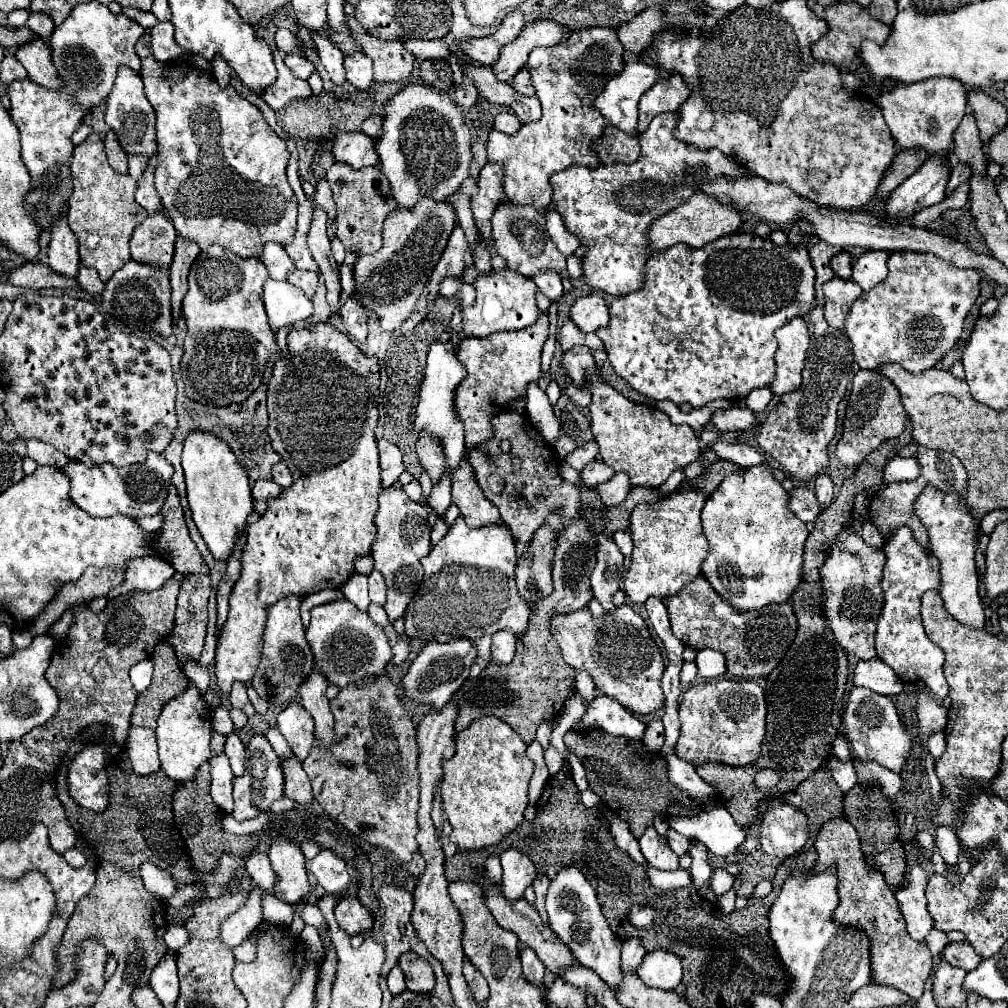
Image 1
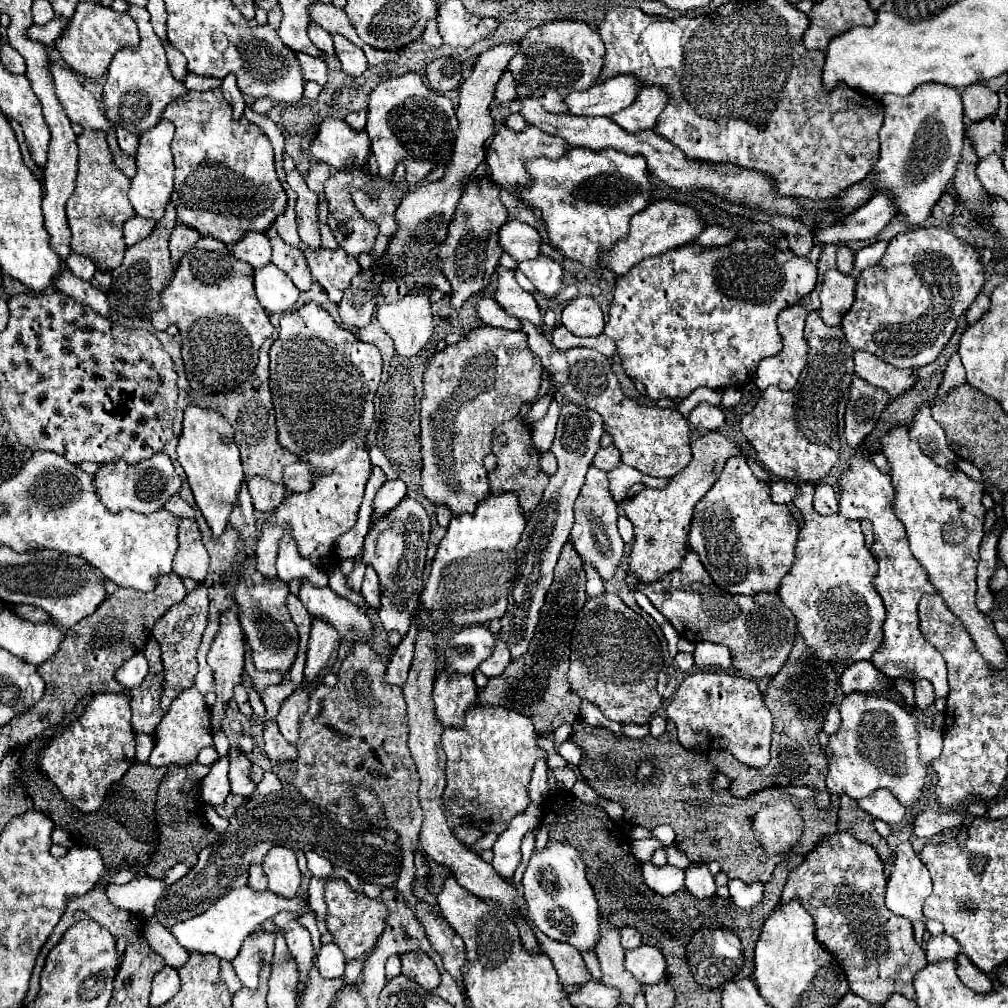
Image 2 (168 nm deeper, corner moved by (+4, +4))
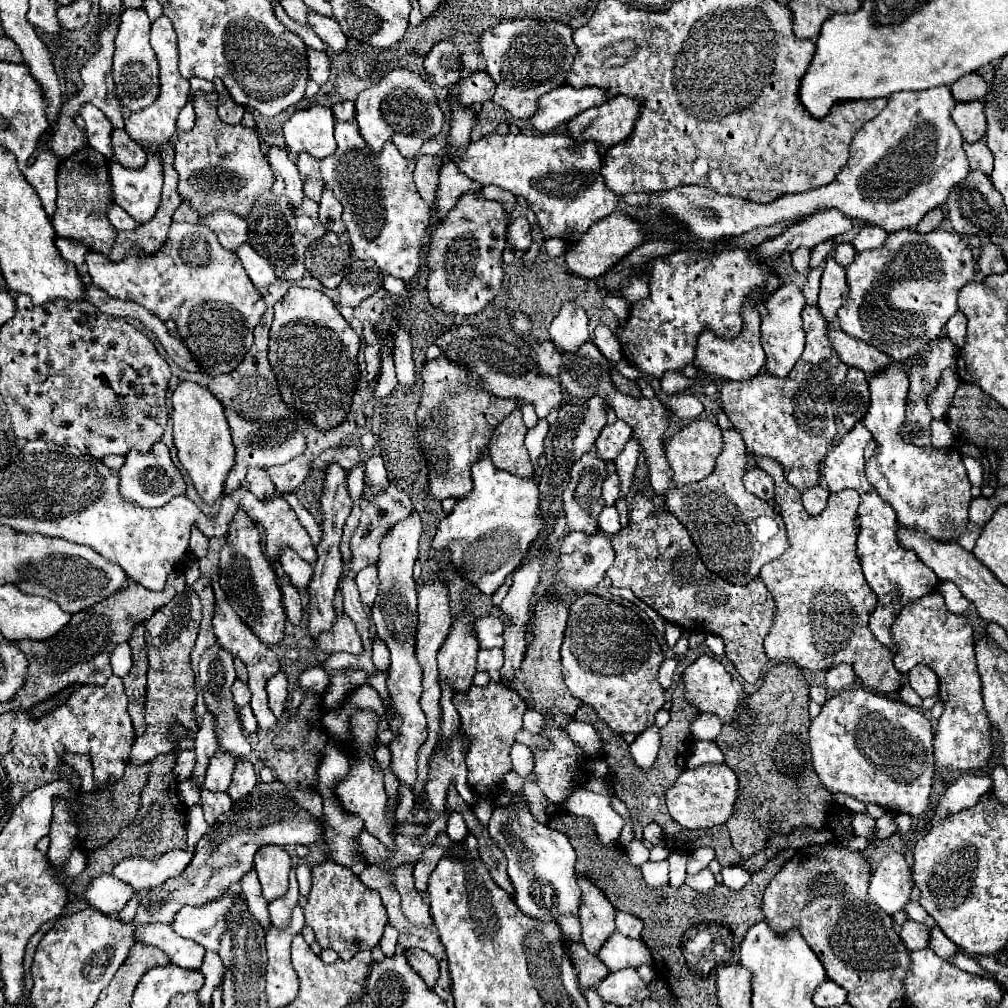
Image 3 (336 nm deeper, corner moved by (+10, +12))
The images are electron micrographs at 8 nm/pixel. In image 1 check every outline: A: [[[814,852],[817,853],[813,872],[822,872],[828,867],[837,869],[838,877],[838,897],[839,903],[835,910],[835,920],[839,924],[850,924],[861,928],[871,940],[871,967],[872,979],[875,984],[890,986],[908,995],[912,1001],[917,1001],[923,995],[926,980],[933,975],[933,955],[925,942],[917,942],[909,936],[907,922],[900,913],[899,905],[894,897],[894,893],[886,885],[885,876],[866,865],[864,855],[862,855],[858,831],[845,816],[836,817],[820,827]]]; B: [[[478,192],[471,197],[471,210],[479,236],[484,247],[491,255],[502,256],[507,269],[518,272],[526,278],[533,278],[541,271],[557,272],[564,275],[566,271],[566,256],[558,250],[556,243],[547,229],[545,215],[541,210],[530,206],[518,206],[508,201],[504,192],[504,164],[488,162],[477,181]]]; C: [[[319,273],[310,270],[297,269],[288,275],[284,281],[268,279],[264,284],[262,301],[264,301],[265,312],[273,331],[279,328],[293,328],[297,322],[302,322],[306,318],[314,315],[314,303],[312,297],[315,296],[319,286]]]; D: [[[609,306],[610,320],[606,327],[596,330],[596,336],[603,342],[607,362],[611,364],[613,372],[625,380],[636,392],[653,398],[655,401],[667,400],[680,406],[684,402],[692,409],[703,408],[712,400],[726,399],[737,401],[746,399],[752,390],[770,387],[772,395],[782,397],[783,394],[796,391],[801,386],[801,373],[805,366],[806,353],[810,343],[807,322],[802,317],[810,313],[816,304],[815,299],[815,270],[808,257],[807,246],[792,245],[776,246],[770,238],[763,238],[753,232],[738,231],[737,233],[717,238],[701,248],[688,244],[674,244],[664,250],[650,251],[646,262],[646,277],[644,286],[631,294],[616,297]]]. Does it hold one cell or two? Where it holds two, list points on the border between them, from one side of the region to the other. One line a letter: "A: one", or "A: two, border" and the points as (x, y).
A: one
B: two, border (507, 201), (502, 201), (491, 214), (489, 219), (490, 245), (488, 248)
C: two, border (286, 280), (298, 287), (311, 299)
D: two, border (801, 317), (790, 319), (774, 332), (777, 343), (773, 355), (775, 375), (770, 386)

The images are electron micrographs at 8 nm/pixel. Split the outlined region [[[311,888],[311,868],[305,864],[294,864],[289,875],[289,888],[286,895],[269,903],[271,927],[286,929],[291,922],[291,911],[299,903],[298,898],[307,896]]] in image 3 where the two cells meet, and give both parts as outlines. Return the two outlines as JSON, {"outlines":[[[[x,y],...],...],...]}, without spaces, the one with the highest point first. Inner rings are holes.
{"outlines":[[[[294,864],[299,891],[302,896],[307,896],[312,888],[311,868],[305,864]]],[[[291,869],[289,875],[289,888],[286,895],[273,900],[269,903],[268,910],[270,916],[271,927],[278,929],[286,929],[291,922],[291,911],[298,905],[298,898],[302,897],[299,891],[298,880],[295,869]]]]}

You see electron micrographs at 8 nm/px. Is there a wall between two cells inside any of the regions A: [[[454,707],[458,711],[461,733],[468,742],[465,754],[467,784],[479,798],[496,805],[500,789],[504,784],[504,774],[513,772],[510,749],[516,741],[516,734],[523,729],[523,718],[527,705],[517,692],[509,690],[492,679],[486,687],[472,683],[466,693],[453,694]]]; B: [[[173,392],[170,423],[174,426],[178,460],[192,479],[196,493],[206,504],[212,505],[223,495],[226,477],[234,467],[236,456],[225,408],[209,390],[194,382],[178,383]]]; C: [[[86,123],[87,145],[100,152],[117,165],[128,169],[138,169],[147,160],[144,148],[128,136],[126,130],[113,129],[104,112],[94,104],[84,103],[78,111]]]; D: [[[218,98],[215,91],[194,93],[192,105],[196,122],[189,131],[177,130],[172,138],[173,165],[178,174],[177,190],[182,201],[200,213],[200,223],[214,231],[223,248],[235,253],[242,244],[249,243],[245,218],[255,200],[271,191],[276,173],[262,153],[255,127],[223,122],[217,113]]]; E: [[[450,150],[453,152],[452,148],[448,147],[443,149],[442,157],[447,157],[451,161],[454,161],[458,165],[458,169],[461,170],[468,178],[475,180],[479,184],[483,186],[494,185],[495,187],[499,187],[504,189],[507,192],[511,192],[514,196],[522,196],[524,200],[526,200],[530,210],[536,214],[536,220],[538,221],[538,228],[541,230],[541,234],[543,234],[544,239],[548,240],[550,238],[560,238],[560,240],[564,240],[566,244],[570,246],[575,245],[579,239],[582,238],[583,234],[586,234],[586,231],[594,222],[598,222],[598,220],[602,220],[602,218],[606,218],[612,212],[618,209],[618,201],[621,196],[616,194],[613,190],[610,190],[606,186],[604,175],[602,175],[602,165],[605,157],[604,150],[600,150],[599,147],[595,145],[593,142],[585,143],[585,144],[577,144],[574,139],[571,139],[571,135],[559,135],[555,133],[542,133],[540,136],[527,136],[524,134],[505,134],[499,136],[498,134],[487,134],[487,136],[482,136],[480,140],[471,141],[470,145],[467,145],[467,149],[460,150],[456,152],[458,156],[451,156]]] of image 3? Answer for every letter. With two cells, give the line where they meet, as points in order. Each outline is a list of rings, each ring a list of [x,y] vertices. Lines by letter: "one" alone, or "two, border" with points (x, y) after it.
A: one
B: one
C: two, border (113, 129), (110, 132), (112, 145), (110, 159)
D: two, border (201, 217), (217, 209), (226, 209), (233, 211), (244, 219)
E: one

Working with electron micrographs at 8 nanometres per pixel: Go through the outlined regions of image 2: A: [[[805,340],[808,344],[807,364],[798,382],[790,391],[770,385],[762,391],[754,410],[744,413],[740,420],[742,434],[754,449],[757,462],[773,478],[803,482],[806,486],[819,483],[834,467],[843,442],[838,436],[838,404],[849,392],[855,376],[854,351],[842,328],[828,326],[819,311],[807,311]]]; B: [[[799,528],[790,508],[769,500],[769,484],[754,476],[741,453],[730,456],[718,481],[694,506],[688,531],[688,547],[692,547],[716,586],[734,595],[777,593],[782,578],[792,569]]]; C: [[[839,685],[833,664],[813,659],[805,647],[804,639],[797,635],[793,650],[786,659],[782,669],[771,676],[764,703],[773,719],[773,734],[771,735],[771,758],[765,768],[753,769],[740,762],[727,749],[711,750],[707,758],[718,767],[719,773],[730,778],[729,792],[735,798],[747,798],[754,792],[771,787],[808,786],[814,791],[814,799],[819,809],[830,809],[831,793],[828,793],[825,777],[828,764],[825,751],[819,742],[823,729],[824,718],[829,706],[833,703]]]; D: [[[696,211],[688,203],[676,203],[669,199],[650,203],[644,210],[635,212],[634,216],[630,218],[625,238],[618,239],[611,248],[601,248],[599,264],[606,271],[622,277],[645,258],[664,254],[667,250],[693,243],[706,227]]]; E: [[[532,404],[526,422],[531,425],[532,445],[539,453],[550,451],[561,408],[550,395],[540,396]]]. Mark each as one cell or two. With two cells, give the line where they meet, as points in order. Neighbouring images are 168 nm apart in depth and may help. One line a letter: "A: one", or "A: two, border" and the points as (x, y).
A: one
B: one
C: one
D: one
E: two, border (553, 399), (543, 416), (531, 425)

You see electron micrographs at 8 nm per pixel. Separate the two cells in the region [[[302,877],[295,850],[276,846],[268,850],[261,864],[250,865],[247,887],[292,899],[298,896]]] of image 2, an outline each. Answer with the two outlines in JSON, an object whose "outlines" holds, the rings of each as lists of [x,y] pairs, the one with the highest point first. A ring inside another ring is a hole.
{"outlines":[[[[285,846],[270,848],[261,862],[261,867],[265,879],[268,879],[267,891],[284,899],[298,896],[303,876],[297,866],[295,850]]],[[[251,864],[247,887],[252,888],[253,891],[262,893],[267,891],[267,883],[268,879],[265,879],[261,864]]]]}

